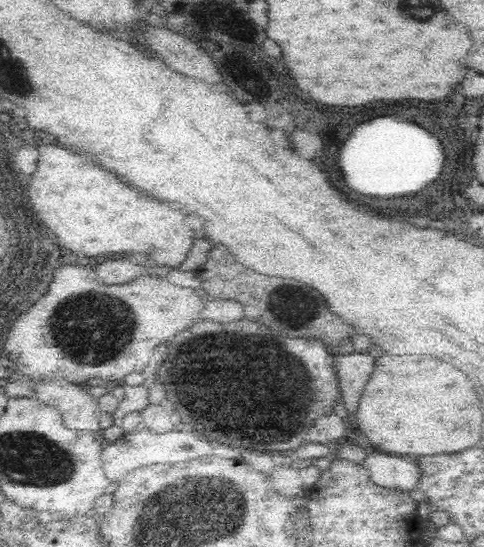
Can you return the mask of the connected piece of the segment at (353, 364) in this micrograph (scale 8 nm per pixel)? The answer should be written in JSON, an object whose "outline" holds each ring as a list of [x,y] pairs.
{"outline":[[[348,354],[336,359],[336,374],[342,391],[342,402],[351,419],[356,414],[362,390],[374,372],[374,358],[364,354]]]}

